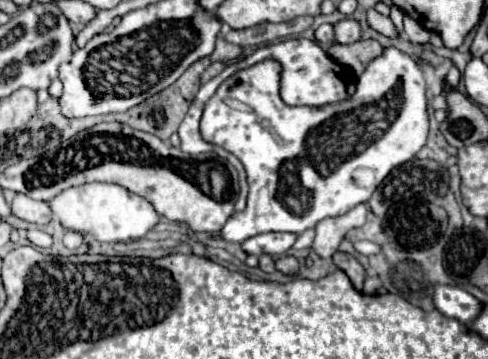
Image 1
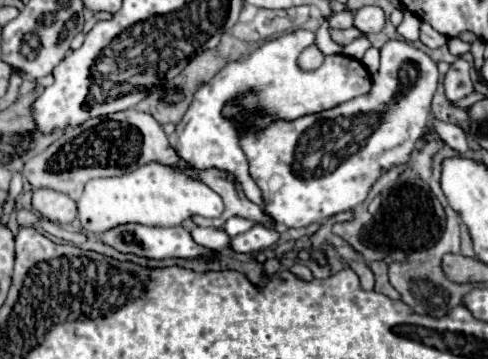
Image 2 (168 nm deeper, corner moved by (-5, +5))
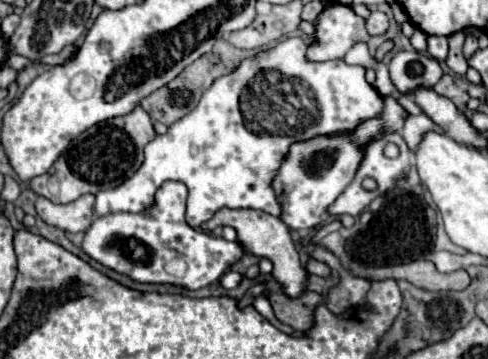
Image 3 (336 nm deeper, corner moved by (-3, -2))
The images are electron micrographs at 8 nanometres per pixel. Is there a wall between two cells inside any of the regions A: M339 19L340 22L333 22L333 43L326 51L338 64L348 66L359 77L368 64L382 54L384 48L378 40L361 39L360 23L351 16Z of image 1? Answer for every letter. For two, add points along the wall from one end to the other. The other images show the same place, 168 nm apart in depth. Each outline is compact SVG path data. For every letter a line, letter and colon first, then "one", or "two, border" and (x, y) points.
A: two, border (360, 39), (351, 43), (333, 43)

